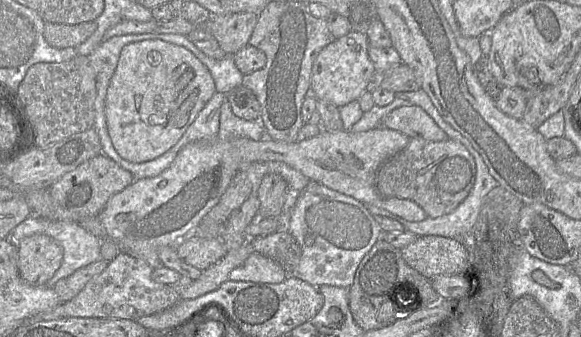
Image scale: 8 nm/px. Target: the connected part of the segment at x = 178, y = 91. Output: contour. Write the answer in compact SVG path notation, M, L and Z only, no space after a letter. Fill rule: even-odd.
M160 39L125 45L104 106L107 131L115 150L134 163L162 155L182 137L216 92L211 73L188 49Z

